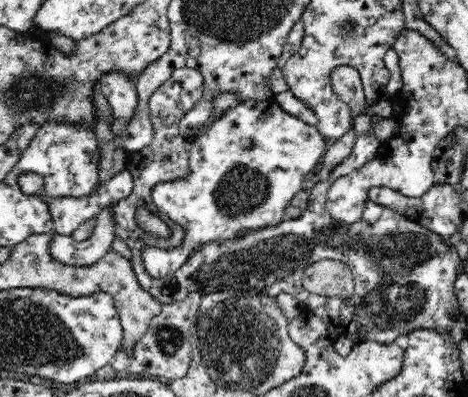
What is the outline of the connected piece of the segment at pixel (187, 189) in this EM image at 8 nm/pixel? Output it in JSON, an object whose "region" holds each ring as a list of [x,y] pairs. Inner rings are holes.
{"region":[[[245,100],[223,112],[211,126],[195,140],[191,140],[189,174],[179,180],[157,183],[153,187],[150,204],[163,217],[170,218],[185,229],[185,238],[179,246],[163,250],[145,246],[141,260],[151,278],[163,278],[176,272],[189,256],[205,244],[233,240],[249,230],[269,228],[283,221],[293,196],[302,190],[303,180],[314,176],[313,168],[321,160],[327,144],[316,126],[291,116],[271,100]]]}

